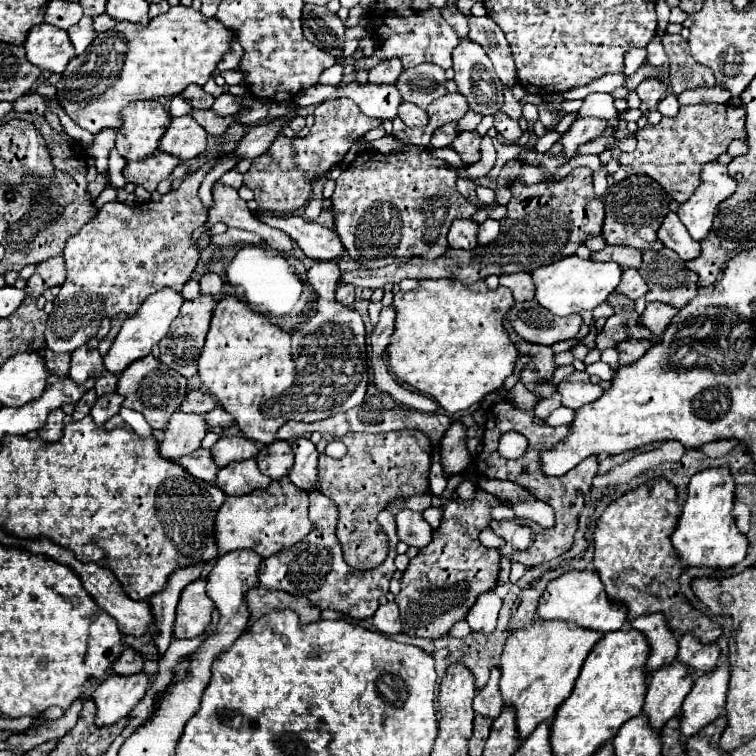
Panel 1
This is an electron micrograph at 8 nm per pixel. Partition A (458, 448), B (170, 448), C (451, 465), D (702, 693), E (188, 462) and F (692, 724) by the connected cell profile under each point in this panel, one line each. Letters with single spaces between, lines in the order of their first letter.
A C
B
D F
E

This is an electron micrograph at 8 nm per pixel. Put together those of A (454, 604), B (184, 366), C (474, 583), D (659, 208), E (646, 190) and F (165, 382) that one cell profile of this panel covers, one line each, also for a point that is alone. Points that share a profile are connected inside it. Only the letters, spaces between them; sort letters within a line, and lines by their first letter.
A C
B
D E
F

